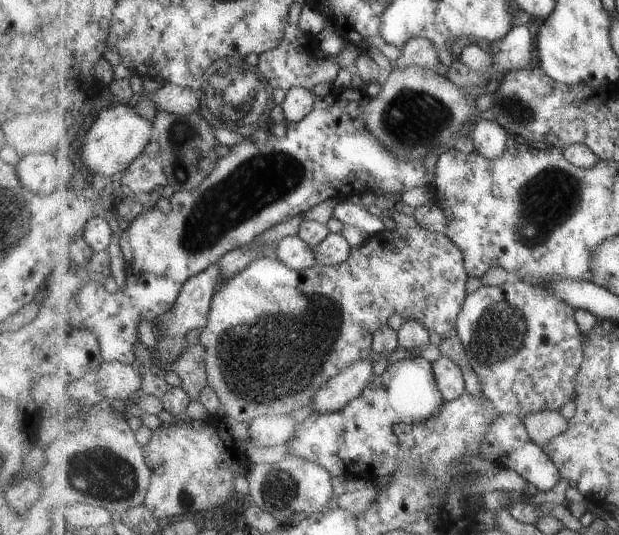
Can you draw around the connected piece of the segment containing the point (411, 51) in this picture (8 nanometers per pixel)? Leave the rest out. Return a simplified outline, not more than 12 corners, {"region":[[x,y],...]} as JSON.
{"region":[[413,37],[404,46],[381,43],[394,68],[444,71],[436,45]]}

